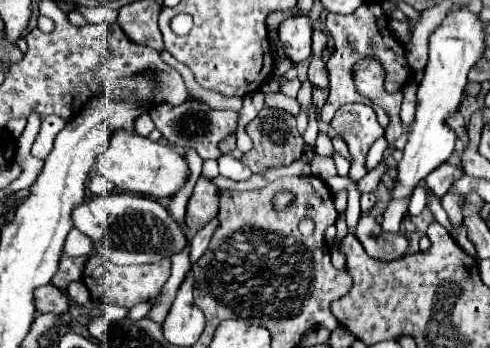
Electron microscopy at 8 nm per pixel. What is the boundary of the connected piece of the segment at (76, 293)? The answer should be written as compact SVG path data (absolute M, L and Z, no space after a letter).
M72 281L66 287L66 293L78 305L88 305L90 303L90 293L88 293L88 289L86 289L86 285L82 281Z

